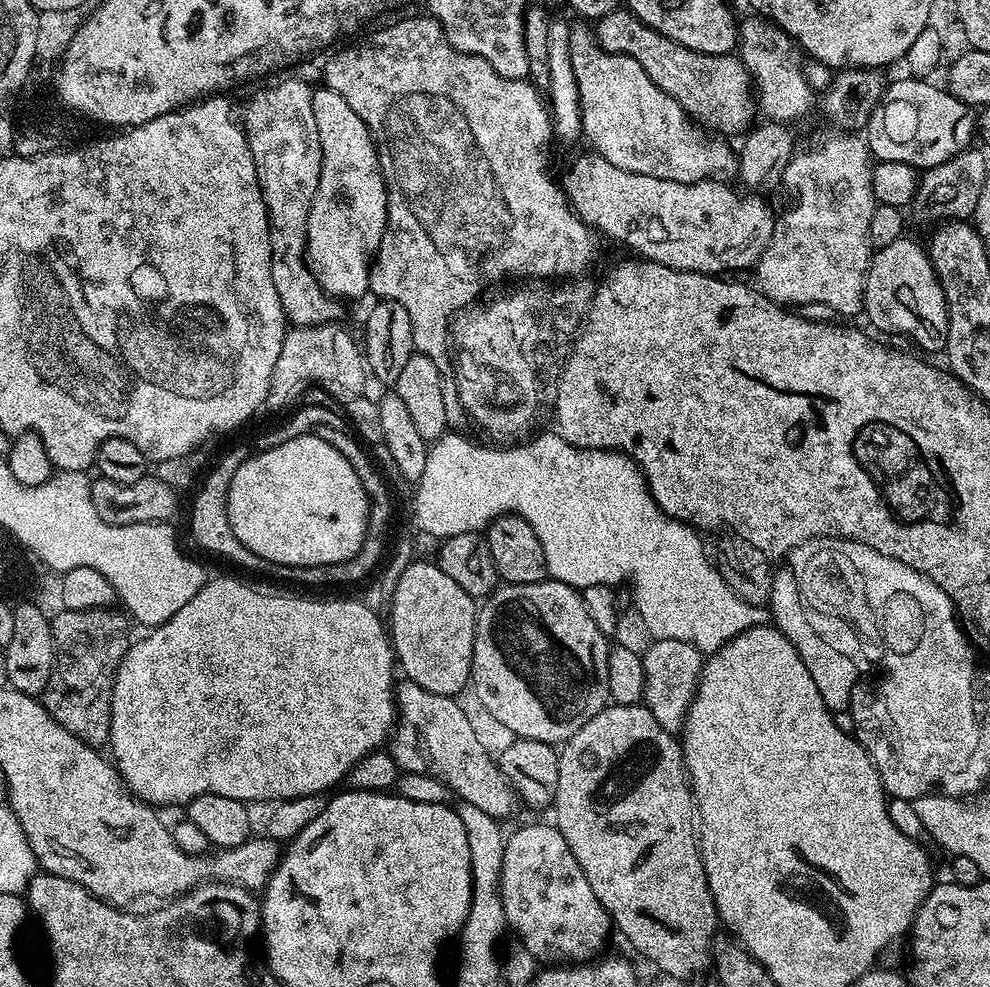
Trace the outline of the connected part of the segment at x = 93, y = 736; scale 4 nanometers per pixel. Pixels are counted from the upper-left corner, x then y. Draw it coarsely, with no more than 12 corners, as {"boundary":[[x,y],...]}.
{"boundary":[[115,607],[51,617],[42,703],[84,744],[108,744],[130,647]]}

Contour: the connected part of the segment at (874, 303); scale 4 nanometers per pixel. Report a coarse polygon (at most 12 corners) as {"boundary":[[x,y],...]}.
{"boundary":[[925,245],[871,257],[863,315],[928,352],[948,346],[948,303]]}

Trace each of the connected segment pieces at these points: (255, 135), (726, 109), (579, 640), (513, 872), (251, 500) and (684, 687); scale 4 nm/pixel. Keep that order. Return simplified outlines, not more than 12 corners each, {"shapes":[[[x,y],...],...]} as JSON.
{"shapes":[[[313,85],[242,114],[285,317],[339,321],[304,261],[322,142]],[[623,6],[595,21],[693,121],[728,136],[757,115],[739,55],[704,56]],[[504,584],[470,688],[560,746],[609,703],[609,637],[577,589]],[[551,823],[505,839],[505,925],[540,962],[595,961],[614,932]],[[315,434],[238,466],[236,537],[317,568],[358,554],[368,495]],[[681,640],[643,649],[644,699],[683,729],[705,657]]]}

